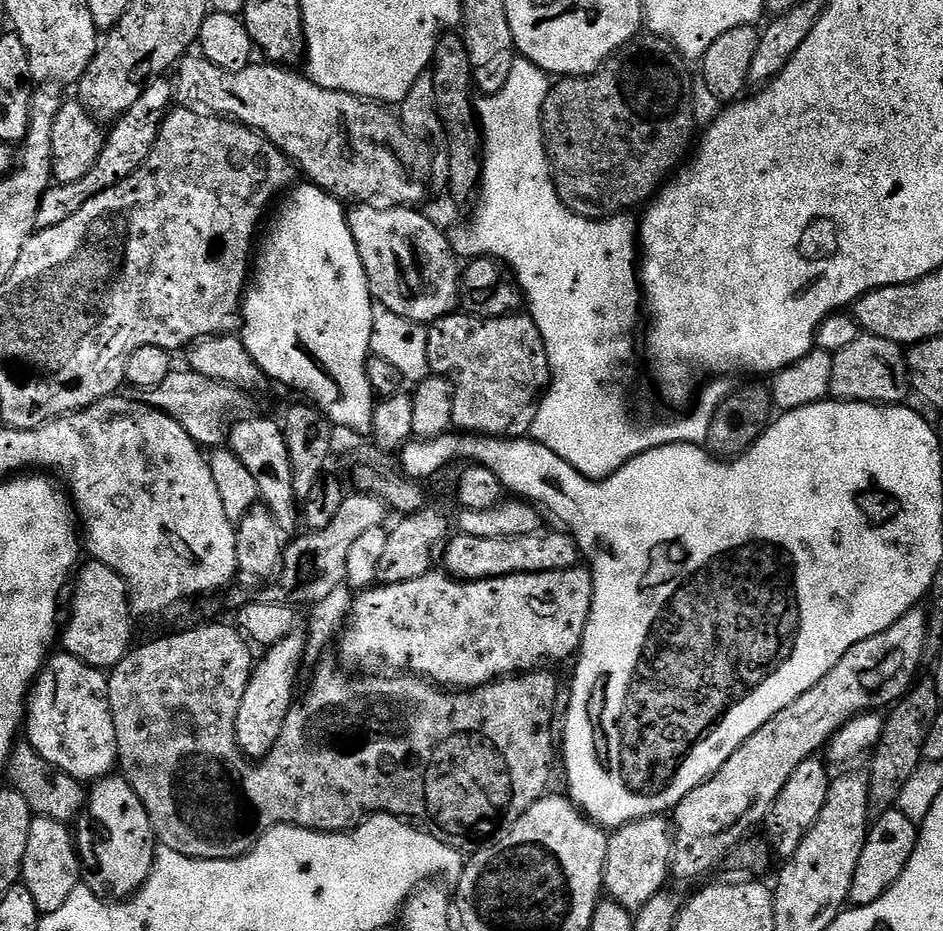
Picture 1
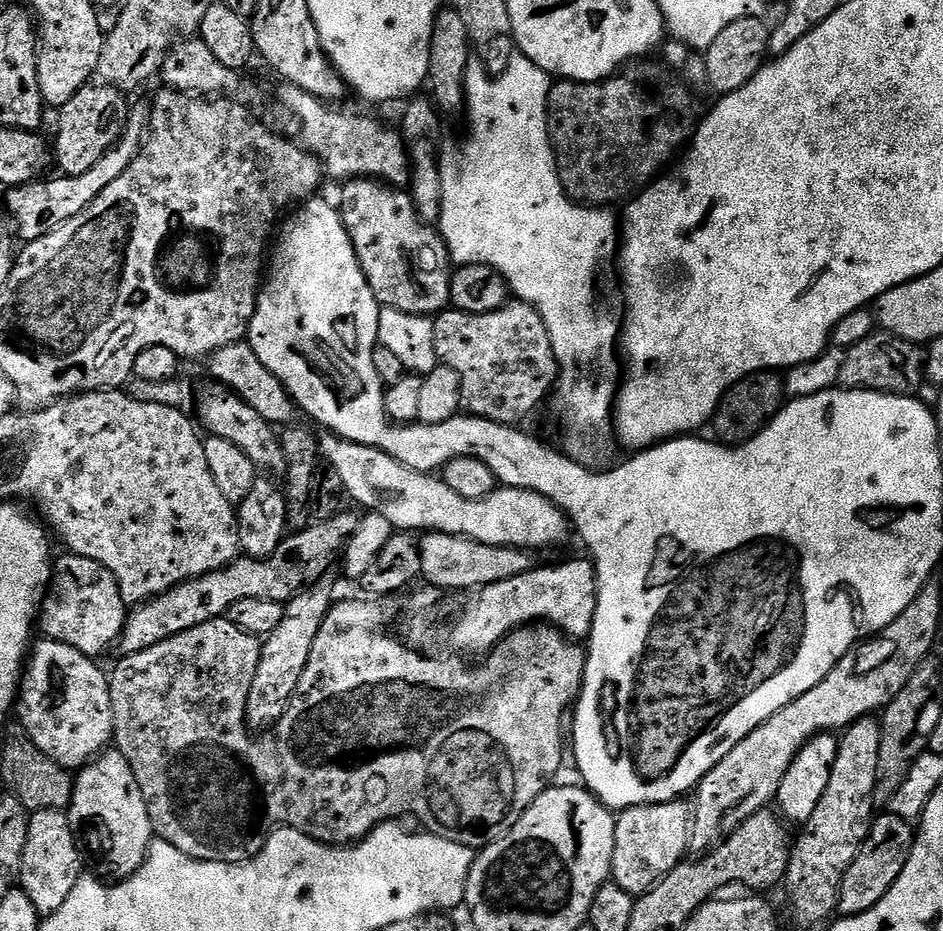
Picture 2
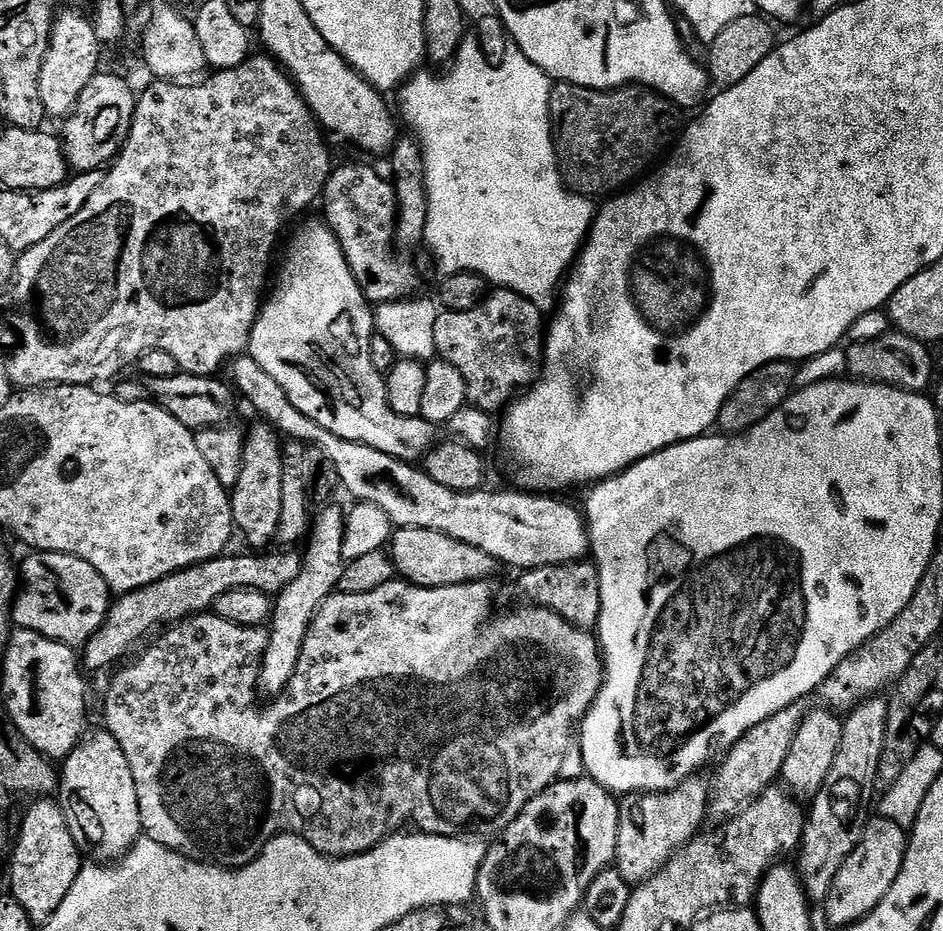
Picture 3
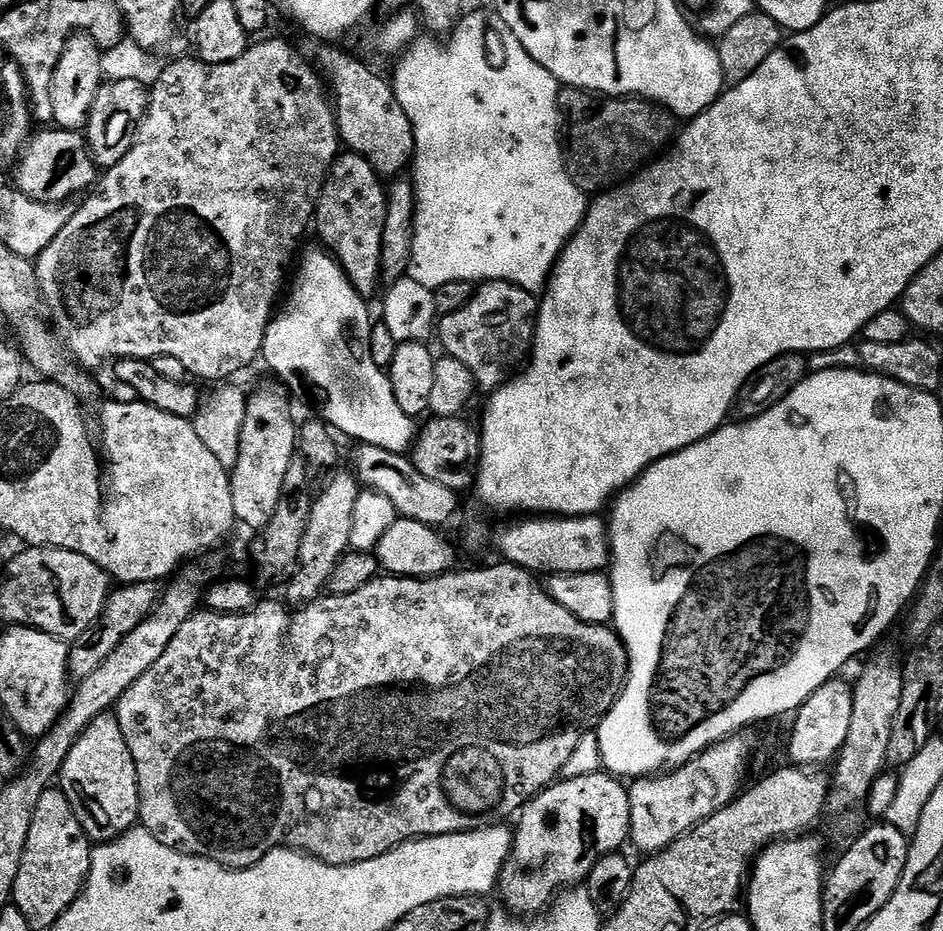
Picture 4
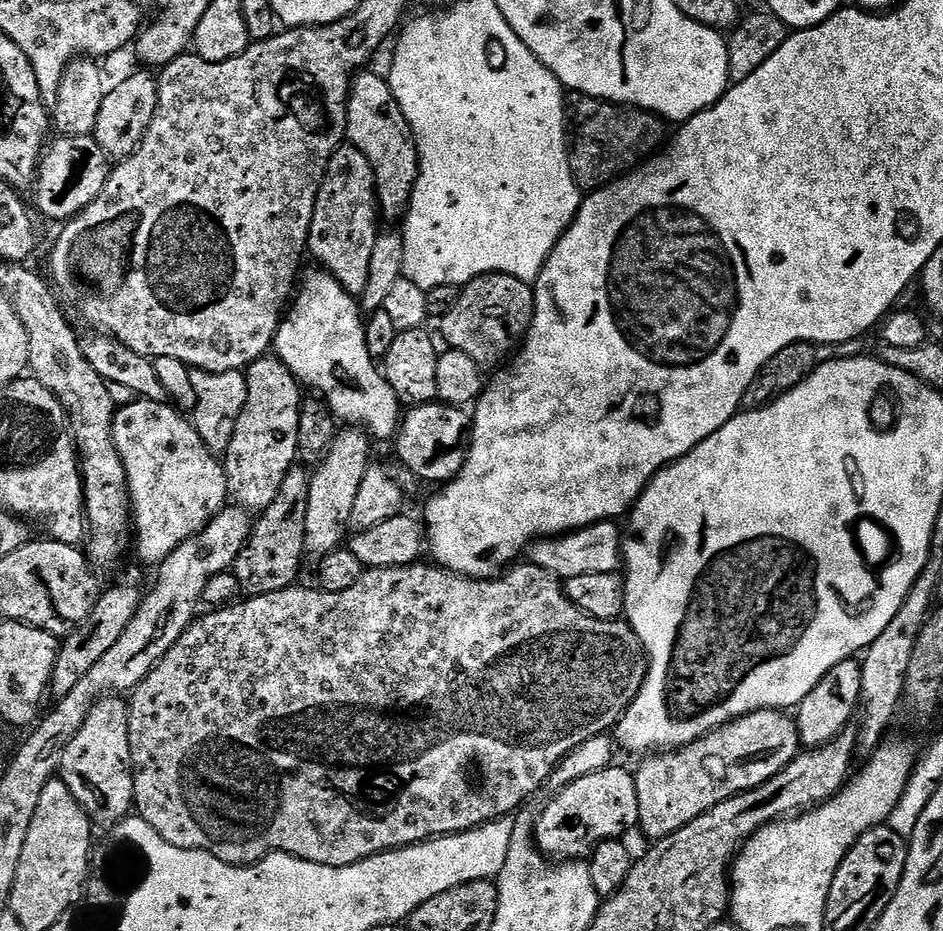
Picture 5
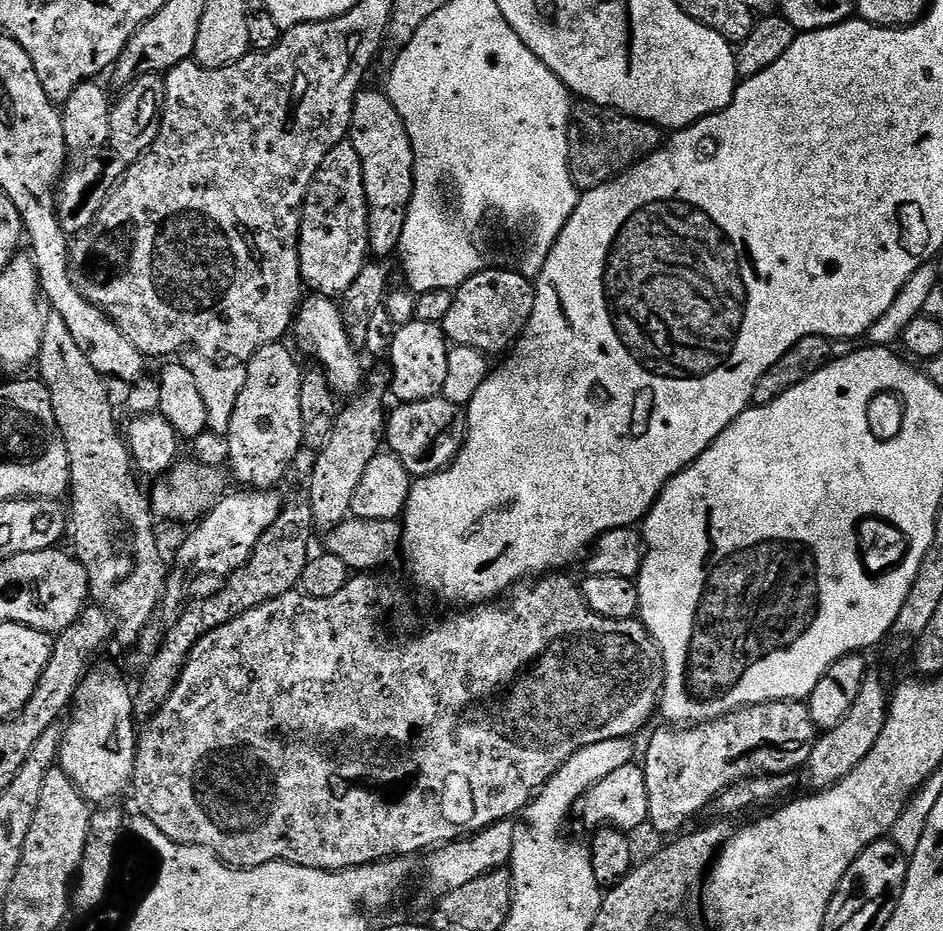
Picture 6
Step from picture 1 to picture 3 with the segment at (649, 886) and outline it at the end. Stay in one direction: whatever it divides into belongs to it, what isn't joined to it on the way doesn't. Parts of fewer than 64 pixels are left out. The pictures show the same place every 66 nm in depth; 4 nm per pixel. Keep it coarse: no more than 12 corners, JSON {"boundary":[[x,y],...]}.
{"boundary":[[710,784],[623,797],[614,864],[661,872],[705,827]]}

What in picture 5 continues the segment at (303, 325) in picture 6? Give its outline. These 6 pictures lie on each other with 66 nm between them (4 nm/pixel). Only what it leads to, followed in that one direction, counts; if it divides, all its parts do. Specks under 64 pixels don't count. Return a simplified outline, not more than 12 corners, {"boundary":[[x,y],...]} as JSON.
{"boundary":[[303,277],[274,355],[337,421],[391,441],[402,408],[357,297]]}

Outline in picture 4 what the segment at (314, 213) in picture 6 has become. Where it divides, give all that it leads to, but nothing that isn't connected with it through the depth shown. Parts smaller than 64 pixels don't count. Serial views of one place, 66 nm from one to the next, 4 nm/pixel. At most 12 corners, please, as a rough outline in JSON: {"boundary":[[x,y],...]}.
{"boundary":[[351,150],[316,203],[321,245],[372,298],[385,181]]}

